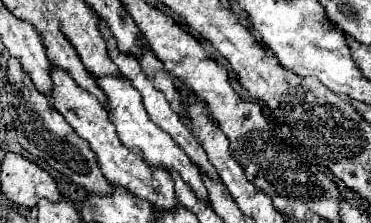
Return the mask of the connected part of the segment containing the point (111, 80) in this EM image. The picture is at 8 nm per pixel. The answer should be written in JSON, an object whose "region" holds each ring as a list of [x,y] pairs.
{"region":[[[104,77],[104,79],[96,79],[96,83],[104,89],[110,105],[106,107],[110,113],[112,123],[116,125],[118,137],[120,141],[128,147],[128,149],[138,149],[144,155],[144,161],[152,167],[158,169],[166,169],[166,171],[176,171],[180,173],[180,177],[184,179],[184,183],[196,193],[196,197],[204,203],[208,203],[208,189],[204,189],[204,179],[200,177],[198,167],[186,157],[186,153],[172,141],[172,137],[168,133],[164,133],[156,123],[150,121],[144,105],[142,105],[142,97],[140,93],[132,87],[132,83],[124,77]]]}

